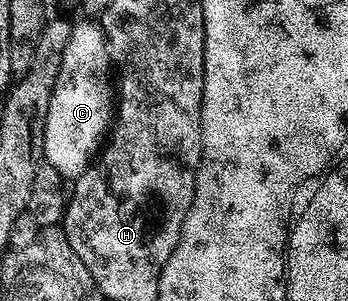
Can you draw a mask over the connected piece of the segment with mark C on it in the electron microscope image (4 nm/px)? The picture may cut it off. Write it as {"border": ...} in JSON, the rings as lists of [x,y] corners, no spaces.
{"border":[[[94,20],[75,21],[71,38],[65,46],[65,55],[61,55],[61,71],[57,71],[57,83],[49,99],[49,115],[45,115],[45,135],[43,136],[43,156],[46,164],[57,167],[65,179],[74,179],[87,170],[93,158],[98,154],[113,124],[113,81],[107,78],[109,54],[107,40],[102,28]]]}

